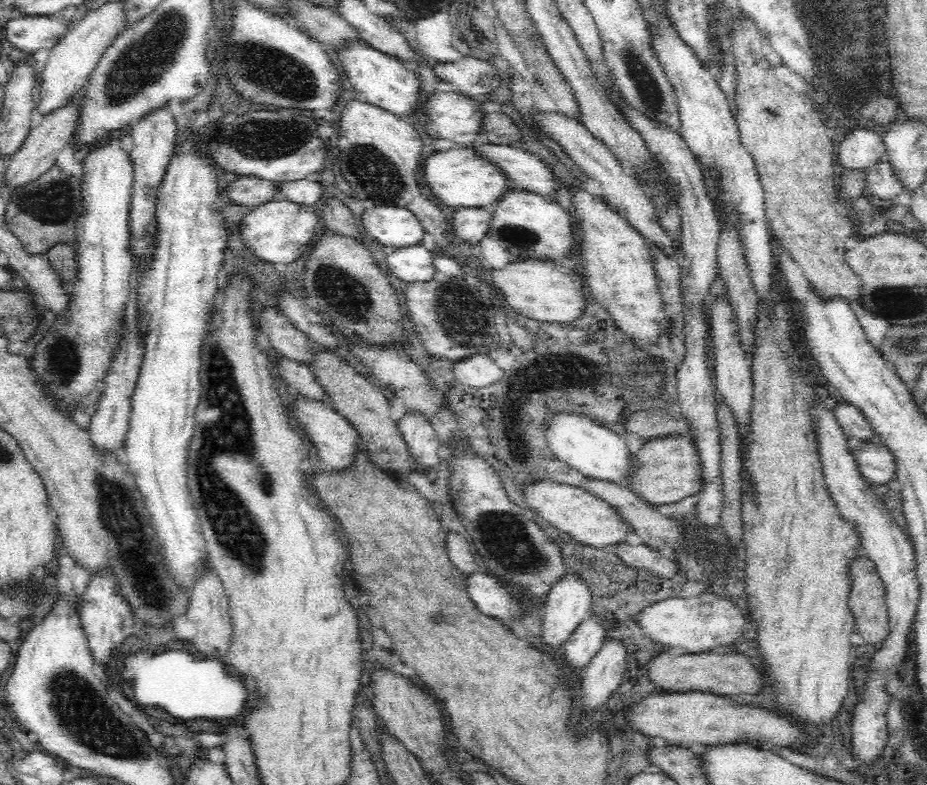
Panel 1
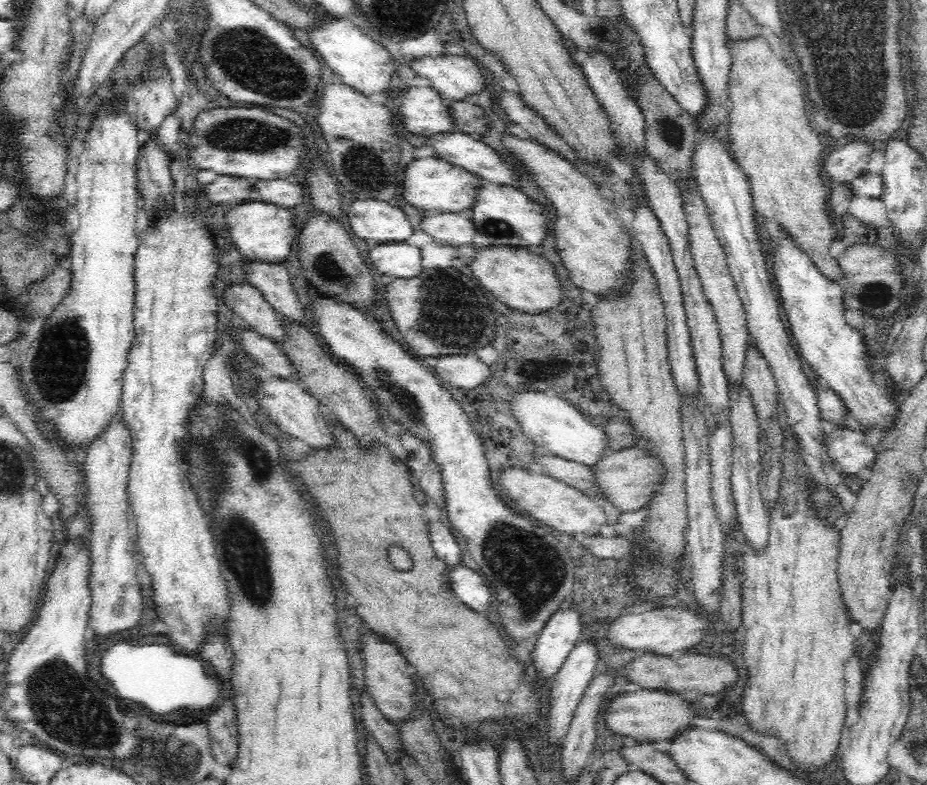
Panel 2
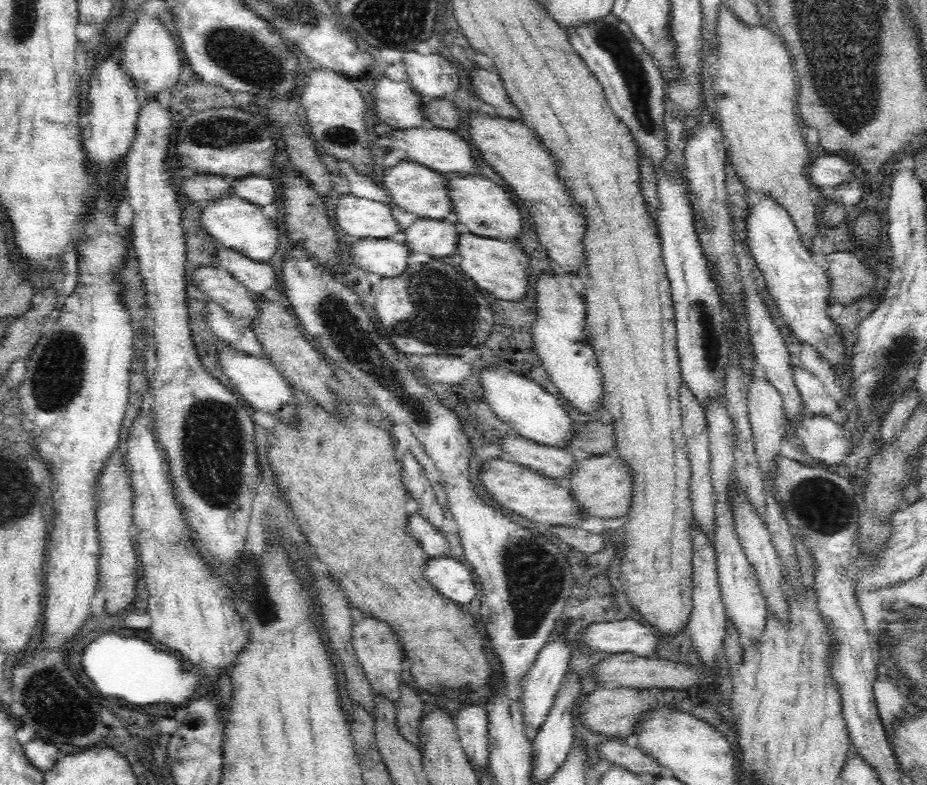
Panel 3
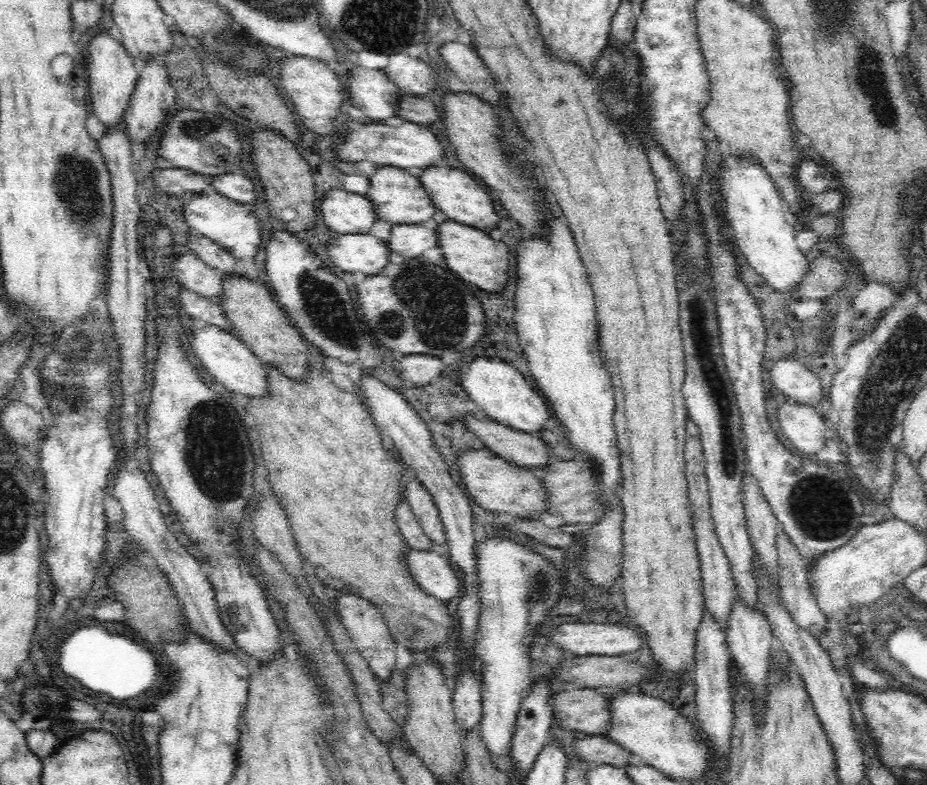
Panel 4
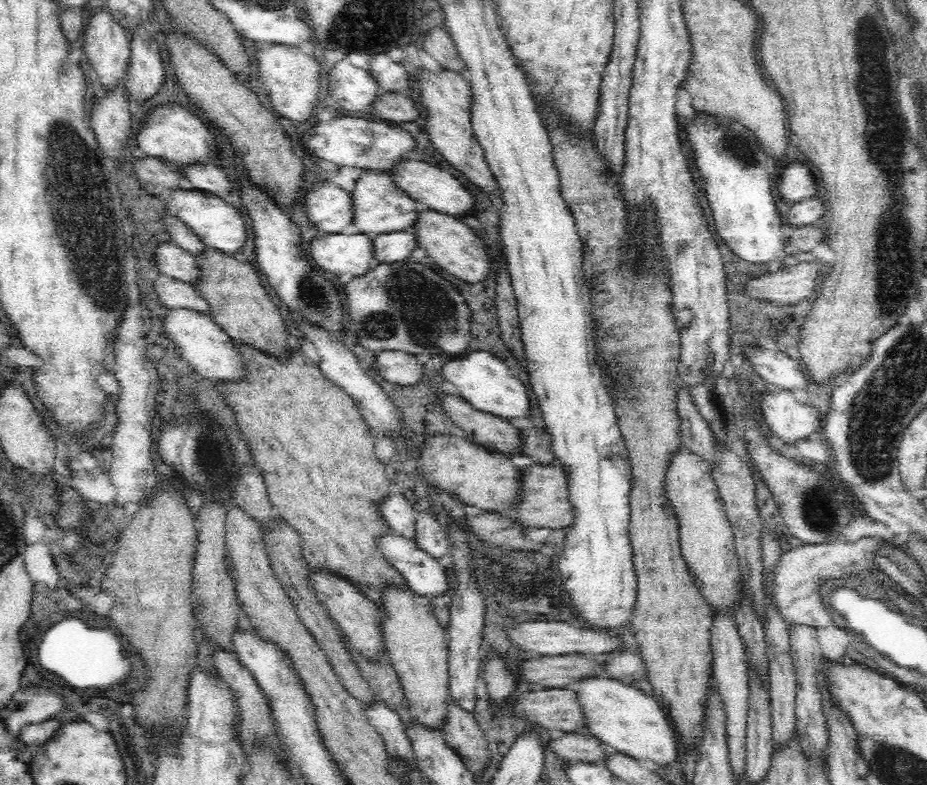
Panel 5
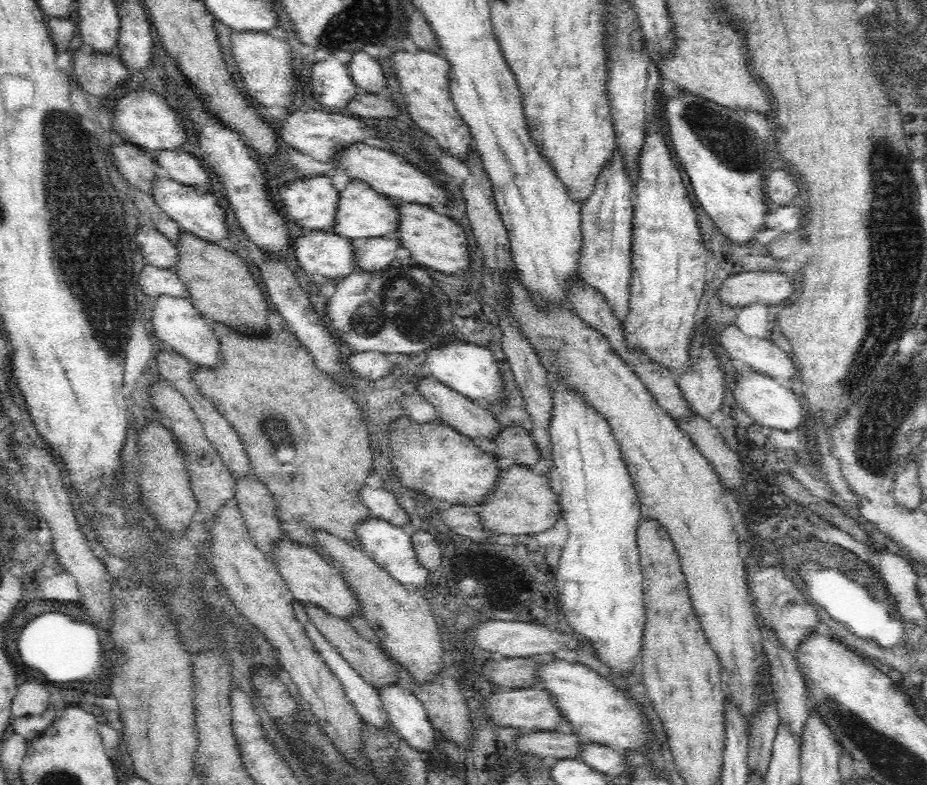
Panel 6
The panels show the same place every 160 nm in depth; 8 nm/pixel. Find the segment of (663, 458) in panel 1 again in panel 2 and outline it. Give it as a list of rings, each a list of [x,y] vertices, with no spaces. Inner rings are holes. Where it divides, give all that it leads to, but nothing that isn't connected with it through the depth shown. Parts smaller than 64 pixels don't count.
[[[636,447],[604,455],[596,464],[590,466],[590,471],[596,479],[596,487],[600,493],[598,498],[608,501],[618,514],[644,509],[662,480],[662,463]]]

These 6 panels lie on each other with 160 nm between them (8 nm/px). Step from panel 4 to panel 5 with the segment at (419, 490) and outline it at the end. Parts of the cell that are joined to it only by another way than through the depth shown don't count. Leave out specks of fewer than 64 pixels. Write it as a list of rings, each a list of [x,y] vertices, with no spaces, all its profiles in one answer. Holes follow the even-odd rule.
[[[418,507],[417,509],[417,522],[413,540],[418,549],[426,552],[434,559],[440,560],[442,556],[450,554],[449,536],[434,514],[422,512]]]

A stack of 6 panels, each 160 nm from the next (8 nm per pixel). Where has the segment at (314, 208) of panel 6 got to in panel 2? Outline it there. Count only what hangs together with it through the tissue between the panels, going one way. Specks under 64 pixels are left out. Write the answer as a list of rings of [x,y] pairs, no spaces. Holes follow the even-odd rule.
[[[356,200],[345,212],[354,237],[388,244],[404,241],[412,234],[413,228],[404,215],[405,211],[383,200]]]

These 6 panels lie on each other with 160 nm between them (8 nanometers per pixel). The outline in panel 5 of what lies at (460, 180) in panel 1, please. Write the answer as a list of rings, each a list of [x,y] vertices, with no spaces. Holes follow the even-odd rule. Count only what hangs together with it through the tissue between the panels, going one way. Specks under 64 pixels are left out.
[[[363,171],[350,192],[352,197],[352,223],[358,230],[371,239],[376,235],[398,231],[413,230],[419,210],[410,196],[394,185],[394,181],[385,172]]]

